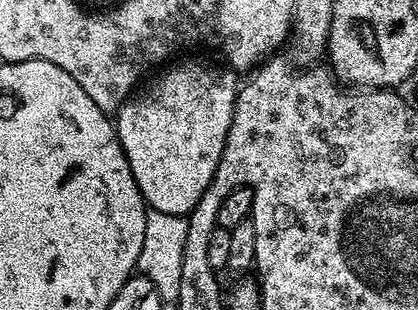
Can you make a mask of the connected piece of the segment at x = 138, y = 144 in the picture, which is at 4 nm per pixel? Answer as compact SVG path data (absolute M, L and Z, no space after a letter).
M208 63L172 67L141 95L125 99L115 112L116 136L151 210L187 217L218 169L238 90L237 72L220 67Z

